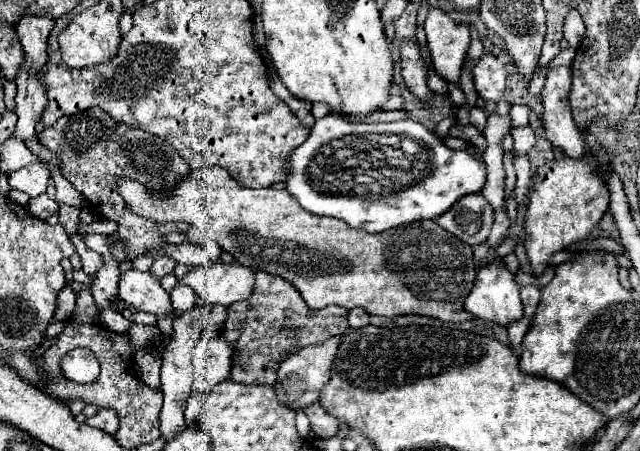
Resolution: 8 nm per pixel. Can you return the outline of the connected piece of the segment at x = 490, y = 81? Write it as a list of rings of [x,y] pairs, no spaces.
[[[484,54],[480,62],[472,68],[474,86],[484,100],[502,102],[502,92],[506,88],[506,76],[510,74],[510,64],[504,64],[494,54]]]

